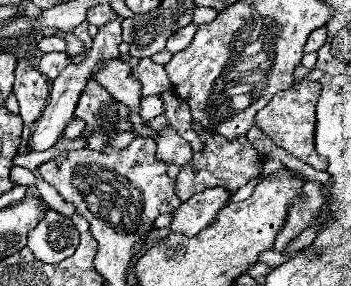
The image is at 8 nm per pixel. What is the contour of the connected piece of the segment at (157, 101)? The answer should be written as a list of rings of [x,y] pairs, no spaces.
[[[146,96],[142,98],[140,116],[144,120],[152,120],[152,118],[164,114],[164,111],[165,105],[159,96]]]

